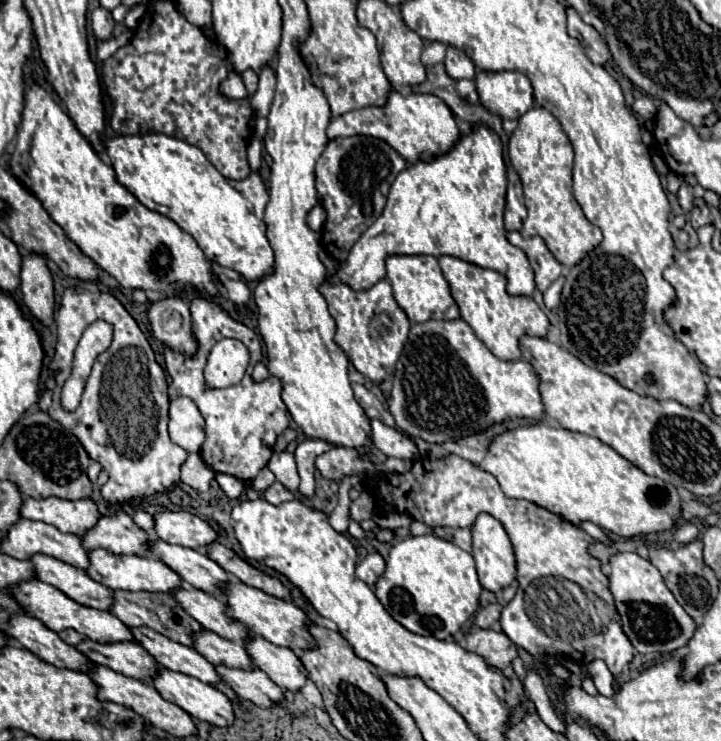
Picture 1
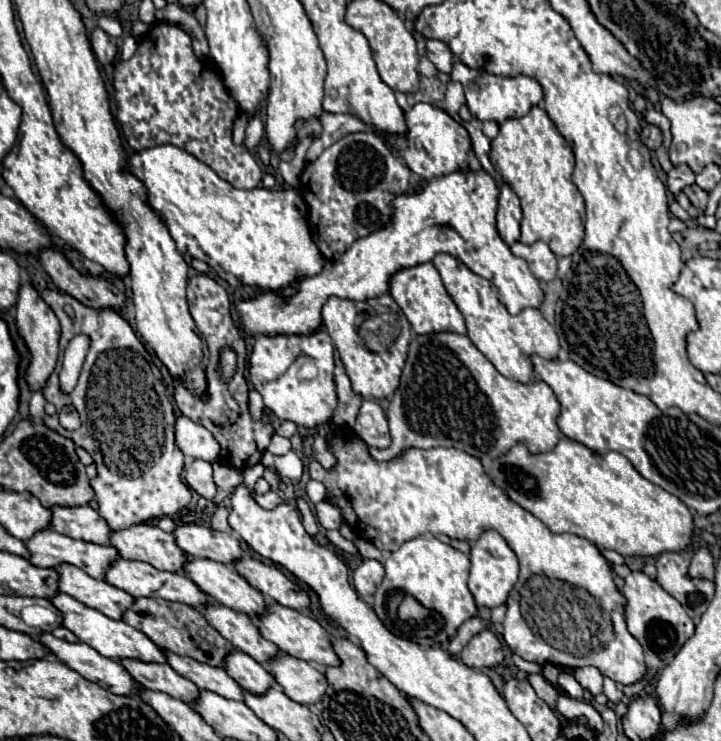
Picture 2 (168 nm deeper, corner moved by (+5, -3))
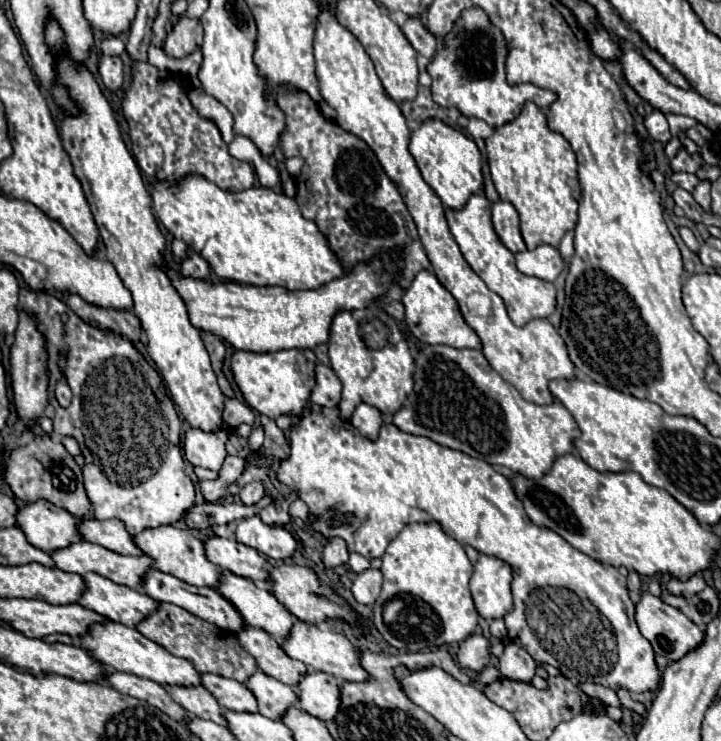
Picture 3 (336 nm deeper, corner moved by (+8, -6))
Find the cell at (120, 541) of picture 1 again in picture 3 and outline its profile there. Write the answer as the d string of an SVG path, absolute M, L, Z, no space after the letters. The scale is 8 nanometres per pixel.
M178 526L150 528L150 530L144 530L136 536L136 544L140 546L140 550L146 556L150 556L154 560L156 570L172 574L188 584L194 584L194 586L216 588L220 584L220 576L222 576L220 568L206 558L204 542L200 538L196 538L188 528L178 528Z

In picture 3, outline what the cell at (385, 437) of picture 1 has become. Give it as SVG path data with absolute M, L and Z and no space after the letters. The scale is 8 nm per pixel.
M360 404L360 406L356 406L354 414L350 416L350 422L360 430L362 436L376 440L378 430L382 426L382 414L380 414L380 410L376 410L370 404Z

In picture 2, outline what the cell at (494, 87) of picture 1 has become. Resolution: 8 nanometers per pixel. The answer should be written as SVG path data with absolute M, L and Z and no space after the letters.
M461 61L453 63L453 71L451 71L451 79L461 83L465 89L465 97L467 97L467 105L473 117L481 119L481 121L497 121L499 125L505 123L511 117L523 117L531 107L539 105L539 101L543 99L543 91L541 85L525 75L519 77L499 77L499 75L491 75L485 69L471 69L467 65L463 65Z

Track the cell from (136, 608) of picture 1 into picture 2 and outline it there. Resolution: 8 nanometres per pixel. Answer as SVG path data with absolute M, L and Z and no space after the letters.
M139 597L133 601L133 605L123 613L121 617L127 625L143 631L157 647L169 649L183 657L193 657L201 663L219 667L223 663L223 657L233 649L233 645L223 639L201 615L199 609L185 605L185 603L173 603L165 599L153 599L153 597Z

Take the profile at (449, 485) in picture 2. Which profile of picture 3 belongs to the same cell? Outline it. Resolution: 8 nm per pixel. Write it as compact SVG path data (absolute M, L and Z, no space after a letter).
M322 408L320 412L306 410L300 422L292 426L288 442L290 456L286 460L280 460L276 478L282 484L290 486L298 494L298 498L306 502L310 528L314 532L322 534L328 540L342 538L348 544L348 552L358 552L364 558L372 560L380 558L386 552L388 542L394 540L406 524L436 520L460 544L468 544L480 554L496 556L512 566L514 610L504 616L504 622L508 628L508 638L514 644L522 646L536 662L556 666L566 678L574 682L596 682L614 690L628 688L634 694L658 688L660 670L656 666L650 642L638 632L634 620L636 608L628 596L626 578L618 572L618 568L602 564L578 552L556 532L544 526L536 526L524 512L522 502L516 498L510 480L492 470L488 462L462 454L460 450L440 446L430 438L402 432L394 424L384 424L380 428L380 436L376 440L368 440L348 420L340 418L338 408Z

